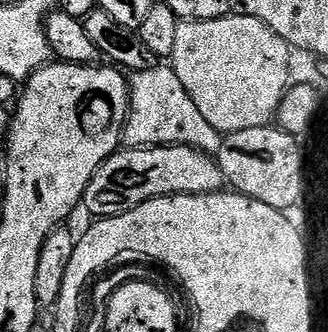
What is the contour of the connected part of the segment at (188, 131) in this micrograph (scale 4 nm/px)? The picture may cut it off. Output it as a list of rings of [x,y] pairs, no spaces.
[[[157,64],[149,70],[138,70],[130,78],[128,122],[124,125],[123,141],[129,147],[141,146],[189,146],[204,154],[216,155],[220,151],[222,135],[198,112],[198,104],[190,100],[182,80],[171,65]]]

